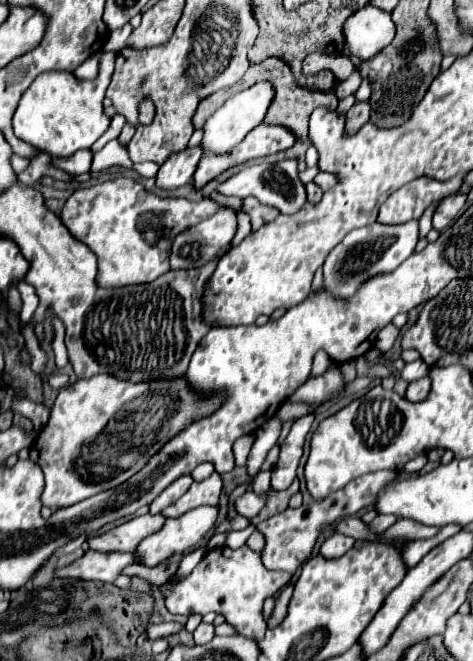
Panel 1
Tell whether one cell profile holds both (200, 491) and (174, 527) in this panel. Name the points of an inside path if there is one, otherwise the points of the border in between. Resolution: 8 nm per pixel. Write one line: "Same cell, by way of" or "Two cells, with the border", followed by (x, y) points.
Two cells, with the border (166, 519), (178, 518), (179, 516), (182, 516), (183, 514), (189, 512), (189, 510), (194, 510), (195, 508), (201, 506), (218, 507)

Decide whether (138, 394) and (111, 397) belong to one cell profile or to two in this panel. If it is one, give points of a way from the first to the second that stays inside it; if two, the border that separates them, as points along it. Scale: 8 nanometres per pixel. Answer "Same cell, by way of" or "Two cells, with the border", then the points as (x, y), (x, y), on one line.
Same cell, by way of (124, 398)

